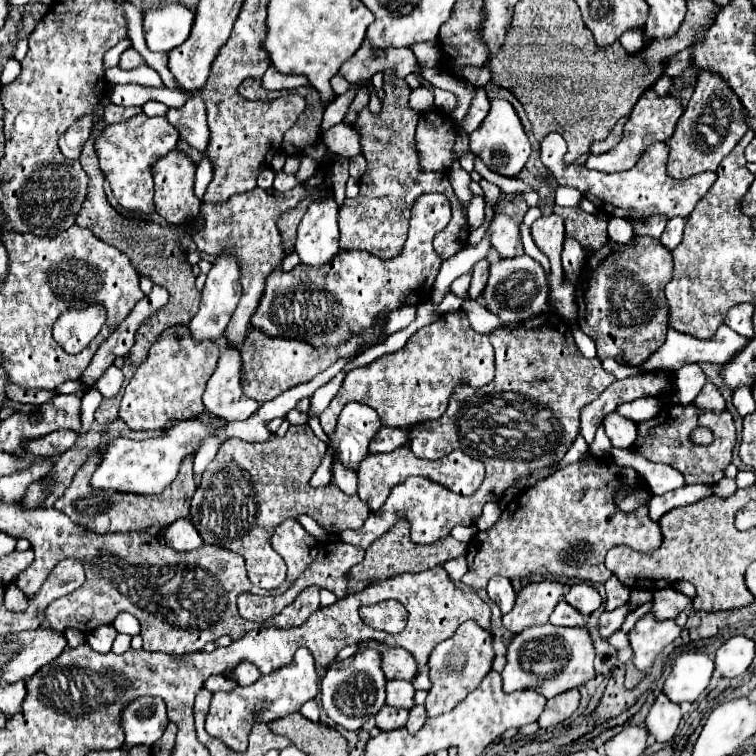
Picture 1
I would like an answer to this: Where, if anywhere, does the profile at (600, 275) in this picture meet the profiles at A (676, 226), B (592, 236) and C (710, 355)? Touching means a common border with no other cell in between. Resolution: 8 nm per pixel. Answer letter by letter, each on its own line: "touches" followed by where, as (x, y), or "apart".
A: touches (663, 246)
B: touches (601, 247)
C: touches (656, 350)

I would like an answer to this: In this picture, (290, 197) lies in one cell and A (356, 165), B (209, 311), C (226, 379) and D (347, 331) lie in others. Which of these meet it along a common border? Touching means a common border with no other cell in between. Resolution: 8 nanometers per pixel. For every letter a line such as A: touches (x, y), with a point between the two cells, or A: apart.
A: apart
B: touches (240, 285)
C: touches (231, 346)
D: touches (261, 294)

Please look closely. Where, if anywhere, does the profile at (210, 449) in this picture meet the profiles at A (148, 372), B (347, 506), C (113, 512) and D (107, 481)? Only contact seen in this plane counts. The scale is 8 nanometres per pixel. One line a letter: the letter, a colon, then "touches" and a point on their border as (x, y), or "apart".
A: apart
B: touches (214, 458)
C: touches (192, 465)
D: touches (206, 438)

